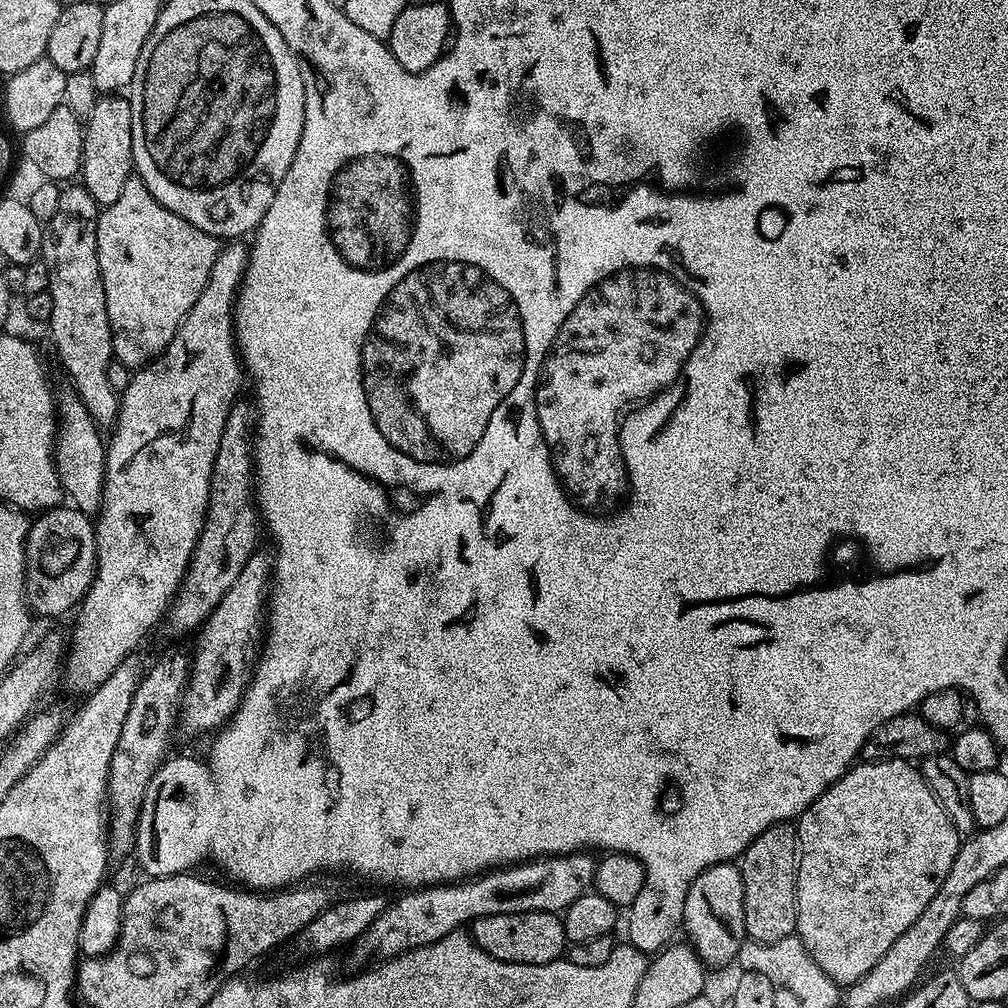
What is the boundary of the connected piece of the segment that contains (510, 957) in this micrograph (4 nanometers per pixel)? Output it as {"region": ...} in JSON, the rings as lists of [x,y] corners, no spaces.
{"region":[[[519,912],[478,918],[470,925],[470,935],[490,958],[515,964],[549,964],[565,955],[568,944],[563,919],[555,912]]]}

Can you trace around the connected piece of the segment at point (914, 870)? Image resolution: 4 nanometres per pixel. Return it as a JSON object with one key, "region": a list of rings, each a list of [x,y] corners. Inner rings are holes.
{"region":[[[878,760],[860,762],[848,769],[847,774],[838,778],[827,790],[798,817],[798,839],[800,841],[800,865],[798,866],[798,890],[796,891],[796,930],[795,935],[806,946],[810,958],[818,962],[818,966],[837,986],[847,986],[858,982],[872,967],[878,958],[894,946],[894,941],[906,934],[910,926],[914,926],[918,914],[930,906],[930,898],[938,894],[942,882],[946,882],[946,874],[950,874],[950,866],[954,866],[954,858],[962,843],[961,833],[957,832],[946,810],[934,798],[930,786],[922,778],[919,767],[907,760]]]}

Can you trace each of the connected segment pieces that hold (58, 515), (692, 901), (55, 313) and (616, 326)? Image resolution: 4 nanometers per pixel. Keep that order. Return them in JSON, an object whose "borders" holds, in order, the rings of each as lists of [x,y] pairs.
{"borders":[[[[57,506],[55,508],[49,508],[47,512],[41,512],[31,521],[28,530],[28,540],[24,544],[24,559],[26,561],[26,600],[30,605],[31,611],[36,612],[40,616],[64,616],[73,611],[83,600],[84,596],[90,590],[92,585],[92,579],[96,576],[96,529],[93,521],[90,519],[89,513],[81,512],[79,508],[75,506]]],[[[729,862],[715,864],[706,869],[690,886],[684,903],[683,931],[688,931],[687,943],[698,954],[698,958],[704,963],[705,969],[724,968],[728,963],[735,961],[740,954],[740,947],[746,943],[744,931],[744,887],[742,886],[742,874],[739,863]]],[[[83,186],[65,187],[58,198],[58,211],[54,218],[46,222],[42,259],[48,267],[48,292],[53,296],[53,310],[47,323],[52,327],[52,344],[56,347],[56,356],[62,367],[72,379],[71,387],[82,398],[90,418],[101,430],[108,430],[116,423],[120,409],[120,398],[110,386],[108,363],[112,361],[112,331],[110,318],[106,314],[106,294],[102,286],[102,274],[98,266],[98,218],[101,205],[90,198]]],[[[623,268],[621,272],[616,272],[605,280],[597,280],[595,286],[578,302],[578,306],[570,310],[566,322],[562,322],[558,330],[547,358],[544,359],[544,365],[540,367],[540,378],[536,382],[536,417],[538,426],[542,430],[542,438],[548,447],[548,453],[552,456],[552,468],[560,477],[560,483],[564,485],[568,495],[579,507],[585,510],[612,510],[621,503],[628,487],[628,472],[624,469],[624,459],[620,453],[622,413],[629,406],[647,401],[663,388],[675,384],[680,379],[684,371],[684,363],[688,361],[694,346],[700,341],[705,323],[704,307],[700,305],[695,294],[679,284],[670,274],[660,272],[657,268]]]]}

